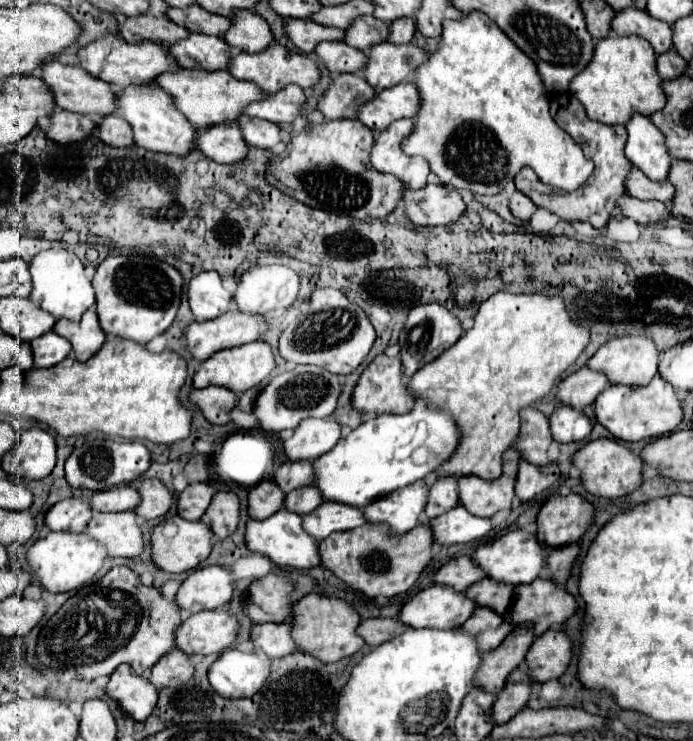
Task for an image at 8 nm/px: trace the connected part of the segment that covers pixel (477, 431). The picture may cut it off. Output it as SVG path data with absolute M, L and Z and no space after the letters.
M496 292L486 302L482 302L474 326L458 340L458 344L454 344L450 352L442 352L438 360L432 360L422 370L418 370L408 384L414 396L428 398L438 408L448 408L448 412L458 422L462 434L460 446L452 460L446 462L440 470L456 476L476 474L484 480L496 480L502 476L502 454L520 434L520 410L534 406L544 396L548 396L560 374L576 362L588 344L590 330L582 328L582 324L578 324L570 312L566 312L566 304L562 304L560 296Z

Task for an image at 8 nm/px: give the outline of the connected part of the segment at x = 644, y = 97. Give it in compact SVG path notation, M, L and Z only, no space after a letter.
M606 36L594 44L594 56L590 64L574 76L570 92L582 102L586 114L592 120L616 126L626 124L632 112L650 116L662 110L666 104L662 92L662 78L656 72L656 52L640 36Z

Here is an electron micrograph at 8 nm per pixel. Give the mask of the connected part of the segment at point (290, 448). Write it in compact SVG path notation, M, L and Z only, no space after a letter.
M334 416L306 418L294 430L294 434L288 440L284 440L284 454L288 460L316 460L322 454L326 454L328 450L332 450L340 438L342 438L342 424L338 420L334 420Z

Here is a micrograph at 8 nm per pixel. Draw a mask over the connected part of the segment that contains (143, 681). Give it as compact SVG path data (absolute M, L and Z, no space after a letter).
M122 664L110 676L106 694L116 700L122 710L134 720L146 720L158 702L158 688L148 678L130 672L128 664Z

